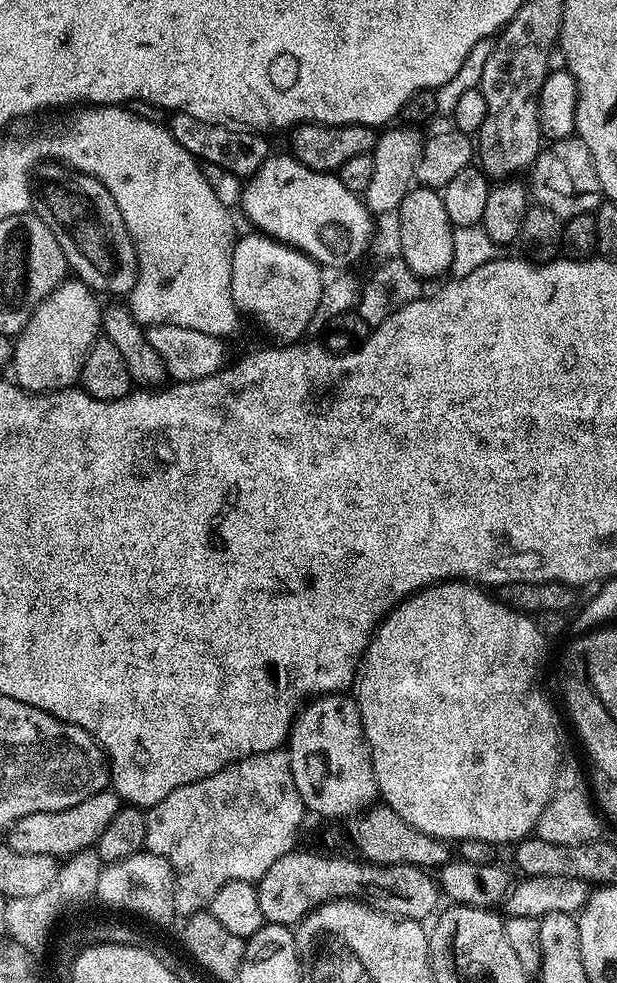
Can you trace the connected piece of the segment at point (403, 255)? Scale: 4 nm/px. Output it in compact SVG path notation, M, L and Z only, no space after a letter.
M425 186L413 187L411 192L402 198L398 209L400 216L400 252L399 259L414 270L421 278L440 276L452 267L454 258L454 229L450 214L446 214L443 195L435 188Z

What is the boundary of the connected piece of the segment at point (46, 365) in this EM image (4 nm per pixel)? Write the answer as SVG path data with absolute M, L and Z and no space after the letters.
M68 278L32 311L12 349L10 372L19 387L27 392L58 392L79 381L86 354L102 332L102 304L96 300L97 293L83 280Z

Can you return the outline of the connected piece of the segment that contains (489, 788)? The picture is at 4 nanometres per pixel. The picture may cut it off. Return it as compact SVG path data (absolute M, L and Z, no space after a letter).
M468 582L431 584L429 588L416 592L393 608L381 620L367 650L360 657L360 667L356 670L354 681L354 699L372 755L376 791L386 807L394 810L394 814L398 814L398 818L402 818L410 827L441 842L485 840L497 846L505 846L504 844L511 845L525 839L535 829L542 810L552 796L556 772L562 763L560 732L556 729L556 716L552 713L551 702L538 689L532 688L536 684L536 671L540 668L546 644L546 637L540 633L539 623L515 607L507 608L506 605L491 600L484 592L487 591L483 587L473 586Z

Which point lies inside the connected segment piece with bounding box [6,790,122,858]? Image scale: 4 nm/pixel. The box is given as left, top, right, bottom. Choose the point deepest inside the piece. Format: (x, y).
(61, 833)

